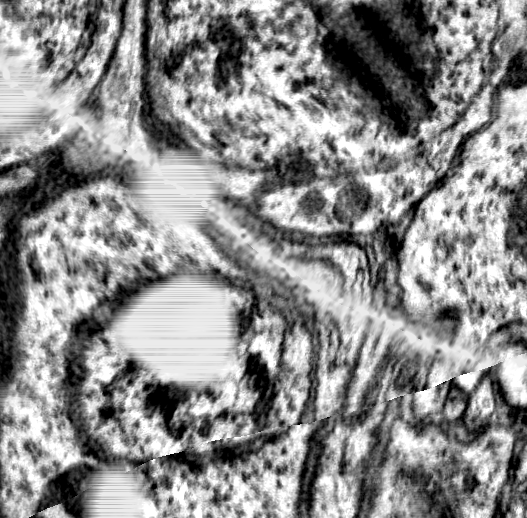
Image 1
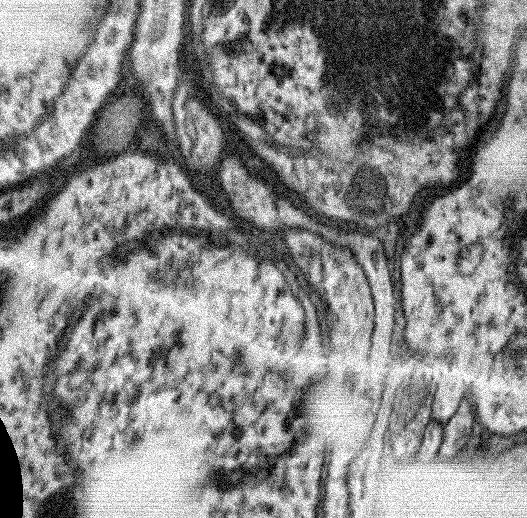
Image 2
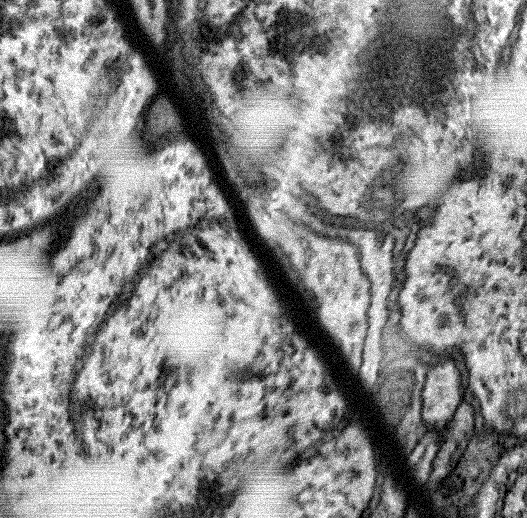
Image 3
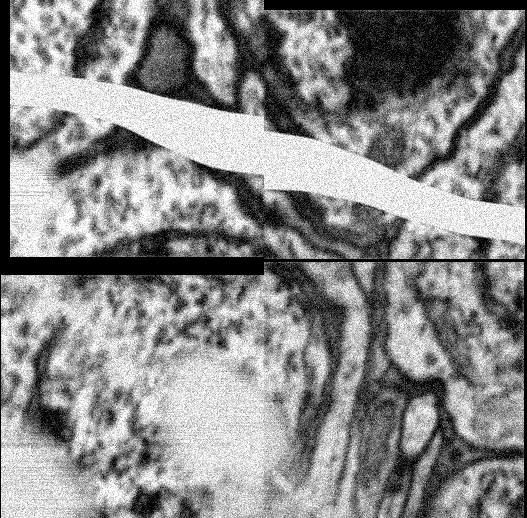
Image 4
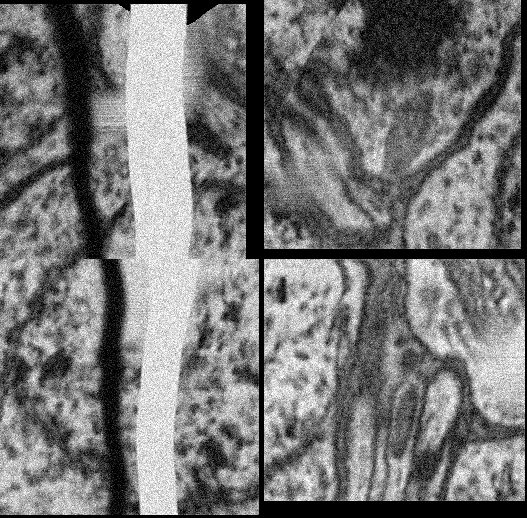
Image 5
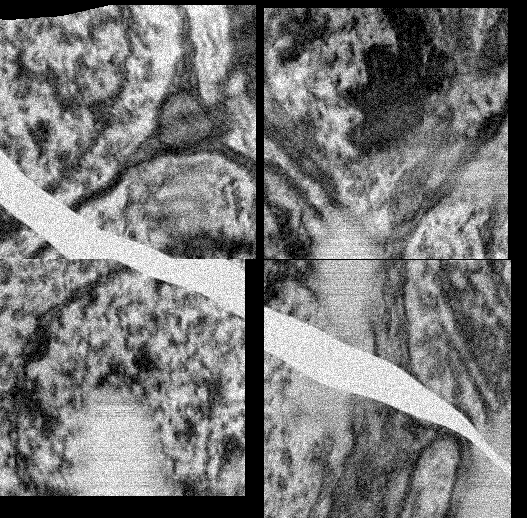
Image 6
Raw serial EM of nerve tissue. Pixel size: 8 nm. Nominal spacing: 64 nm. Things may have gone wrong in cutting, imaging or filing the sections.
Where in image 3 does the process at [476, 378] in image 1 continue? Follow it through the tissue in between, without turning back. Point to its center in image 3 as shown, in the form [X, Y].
[442, 393]

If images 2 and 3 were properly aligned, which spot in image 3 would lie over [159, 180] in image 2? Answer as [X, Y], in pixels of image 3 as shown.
[193, 179]

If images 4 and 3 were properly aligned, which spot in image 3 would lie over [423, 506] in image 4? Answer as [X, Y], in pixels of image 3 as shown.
[443, 503]

